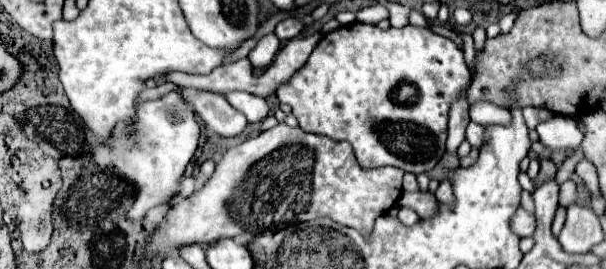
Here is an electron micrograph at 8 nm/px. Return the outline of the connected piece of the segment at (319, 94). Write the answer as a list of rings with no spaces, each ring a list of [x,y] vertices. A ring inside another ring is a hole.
[[[352,23],[352,25],[346,25],[346,27],[340,27],[328,35],[322,37],[322,41],[316,45],[316,49],[312,51],[310,55],[310,61],[308,65],[302,67],[302,71],[298,71],[286,85],[282,85],[276,95],[282,103],[288,103],[292,107],[292,113],[294,117],[298,119],[300,123],[300,129],[302,131],[308,131],[308,133],[318,133],[318,135],[326,135],[334,141],[348,141],[352,147],[354,147],[354,153],[358,155],[358,163],[362,167],[384,167],[384,165],[390,165],[390,167],[398,167],[402,171],[408,171],[408,173],[414,173],[414,175],[420,175],[420,173],[428,173],[430,169],[434,169],[434,165],[440,161],[440,157],[444,155],[446,151],[446,123],[448,123],[448,111],[450,111],[450,105],[452,101],[458,97],[458,93],[468,87],[470,83],[470,71],[466,67],[466,61],[464,61],[464,53],[462,49],[448,37],[442,37],[442,35],[436,35],[434,31],[430,29],[420,29],[420,27],[412,27],[412,25],[406,25],[406,27],[390,27],[390,29],[380,29],[376,25],[364,25],[364,23]]]

